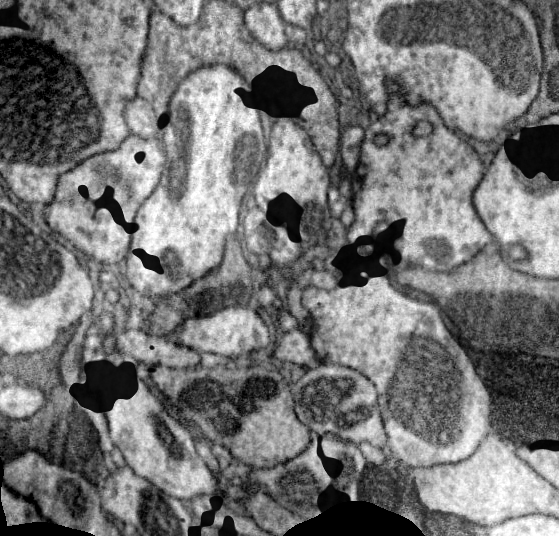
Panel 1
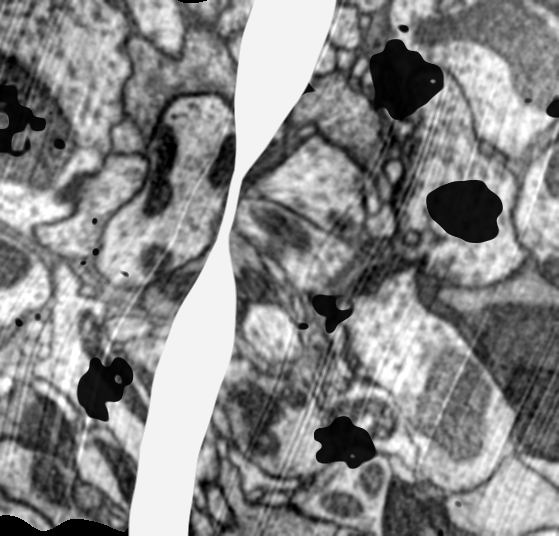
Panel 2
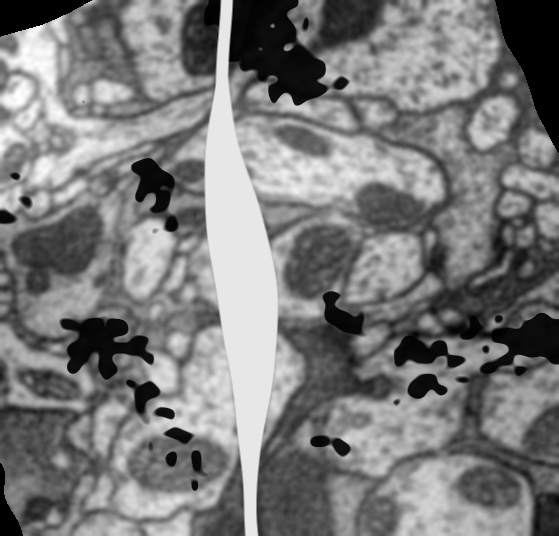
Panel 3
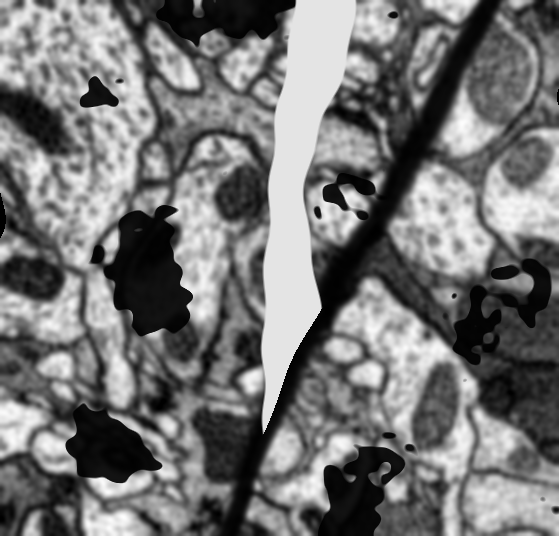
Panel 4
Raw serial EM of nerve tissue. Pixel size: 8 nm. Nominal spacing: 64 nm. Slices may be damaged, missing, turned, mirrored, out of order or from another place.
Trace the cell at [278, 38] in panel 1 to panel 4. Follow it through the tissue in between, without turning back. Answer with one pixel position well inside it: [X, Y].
[266, 91]

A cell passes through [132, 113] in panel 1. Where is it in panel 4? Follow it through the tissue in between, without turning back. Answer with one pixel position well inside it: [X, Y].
[156, 167]

